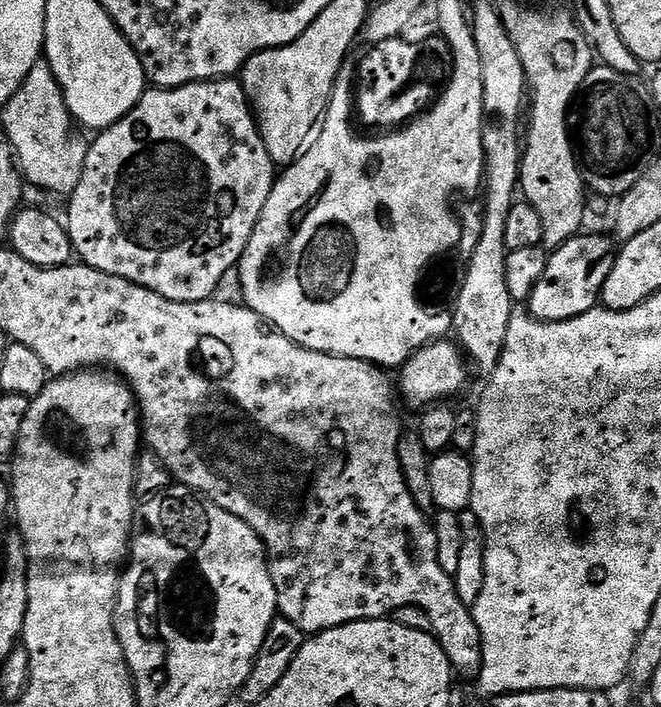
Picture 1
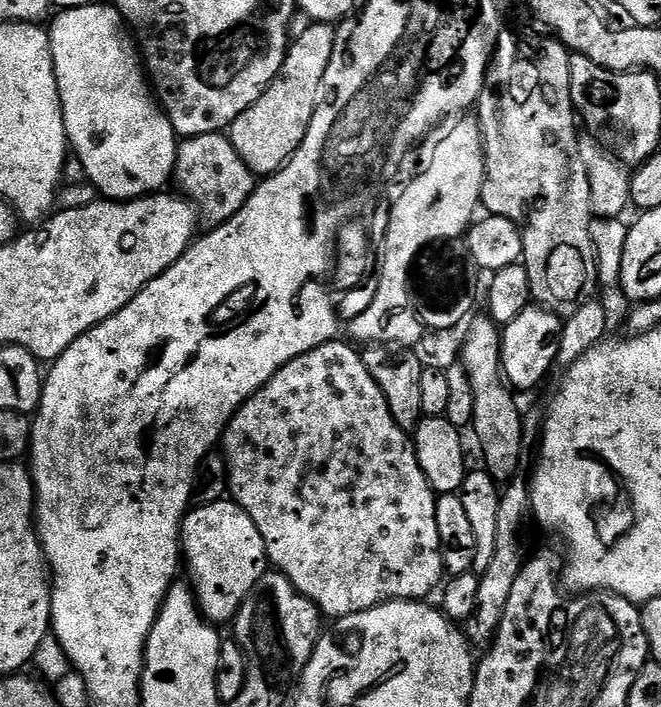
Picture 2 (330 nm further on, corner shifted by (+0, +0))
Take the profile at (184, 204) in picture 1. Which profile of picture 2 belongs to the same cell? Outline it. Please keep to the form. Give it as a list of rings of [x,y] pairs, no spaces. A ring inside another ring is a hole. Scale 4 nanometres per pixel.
[[[219,132],[202,134],[201,136],[189,136],[179,141],[176,149],[176,171],[174,173],[175,183],[180,183],[179,191],[194,205],[199,219],[208,223],[208,226],[215,226],[226,223],[252,196],[252,191],[256,189],[257,177],[242,162],[238,150],[234,150],[231,139],[227,135]]]

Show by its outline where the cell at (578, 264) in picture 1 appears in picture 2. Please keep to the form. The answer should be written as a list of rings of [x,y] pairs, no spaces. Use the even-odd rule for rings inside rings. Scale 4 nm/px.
[[[530,306],[514,318],[514,322],[503,325],[500,337],[502,350],[502,366],[505,381],[513,389],[536,388],[548,376],[548,371],[554,368],[558,358],[558,350],[562,346],[562,330],[564,320],[557,312],[548,308]]]

